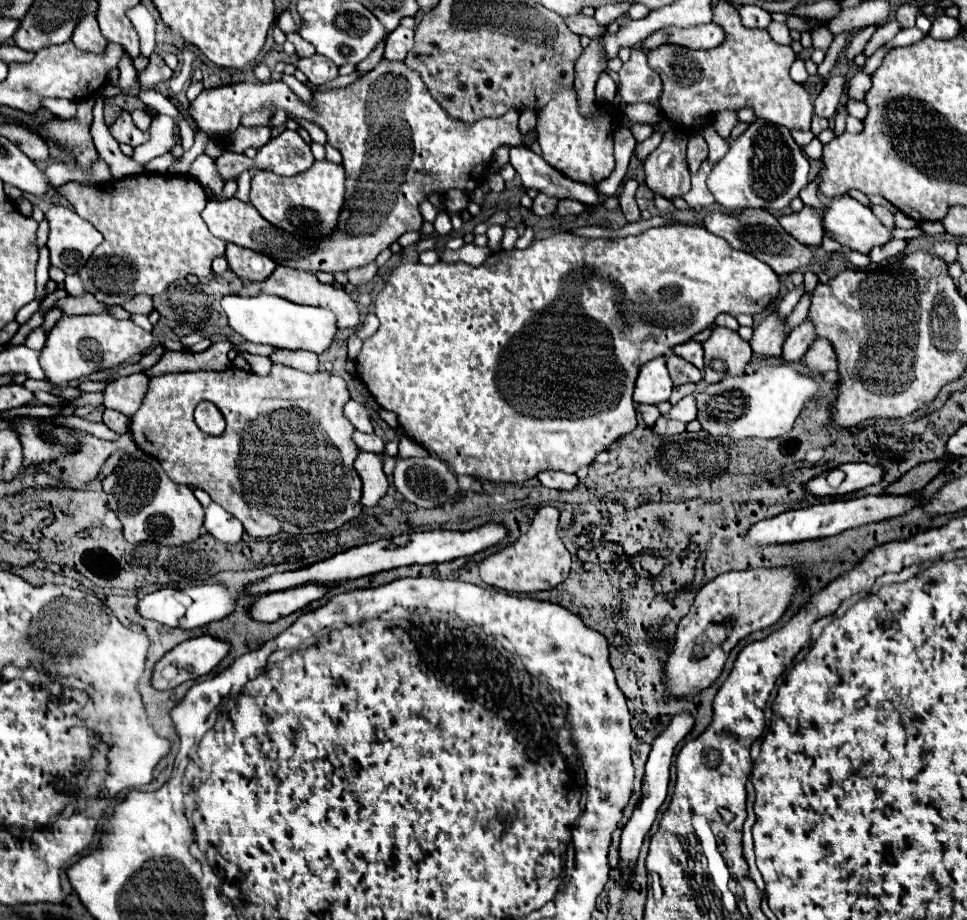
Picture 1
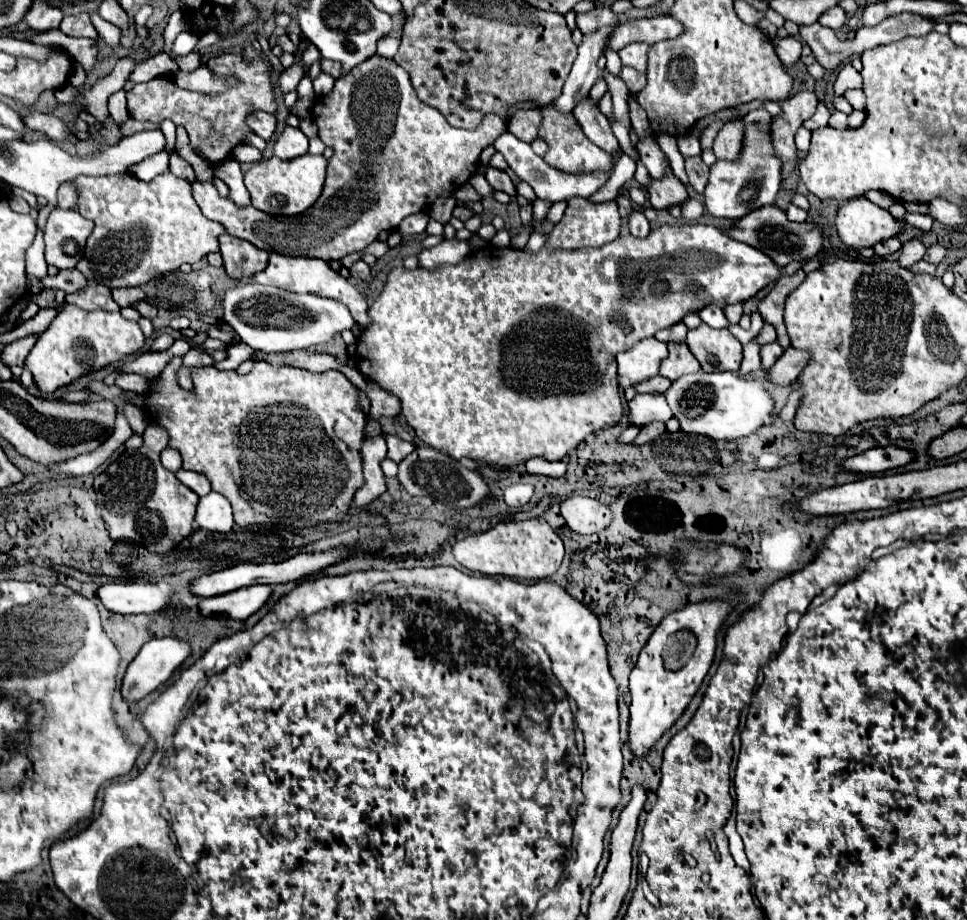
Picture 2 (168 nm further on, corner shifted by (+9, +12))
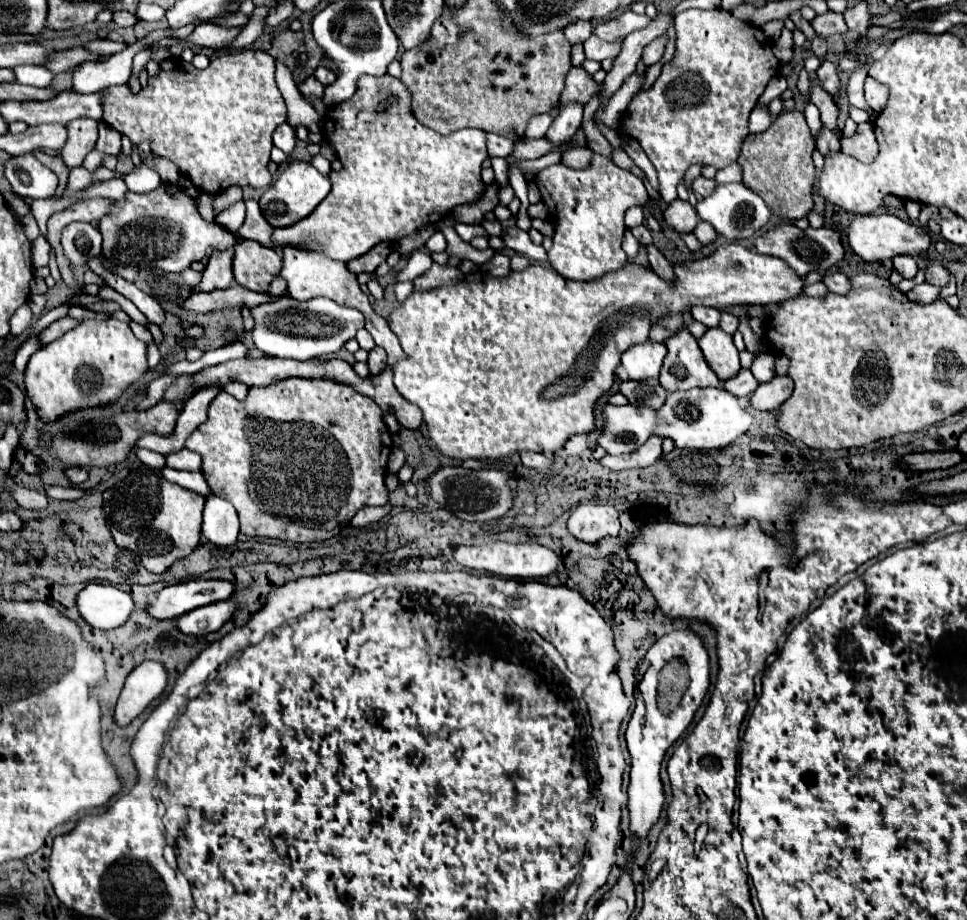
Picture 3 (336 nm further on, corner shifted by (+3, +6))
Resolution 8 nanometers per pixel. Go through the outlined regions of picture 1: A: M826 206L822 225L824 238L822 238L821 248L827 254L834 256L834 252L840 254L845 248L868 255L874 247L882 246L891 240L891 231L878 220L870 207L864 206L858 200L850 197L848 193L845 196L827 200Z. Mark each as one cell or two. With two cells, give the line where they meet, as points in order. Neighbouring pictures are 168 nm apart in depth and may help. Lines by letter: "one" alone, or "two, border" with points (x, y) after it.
A: two, border (823, 223), (825, 229), (842, 248)

